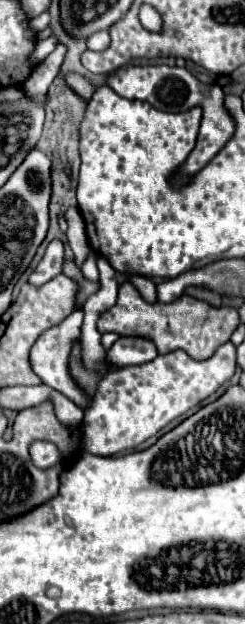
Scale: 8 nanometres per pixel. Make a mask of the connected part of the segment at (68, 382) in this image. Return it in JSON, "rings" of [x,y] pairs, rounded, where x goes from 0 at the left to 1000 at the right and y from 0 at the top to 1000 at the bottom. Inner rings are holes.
{"rings":[[[314,494],[290,506],[273,506],[249,519],[233,519],[224,526],[208,526],[208,532],[184,532],[159,538],[159,545],[135,551],[127,558],[127,590],[135,596],[176,609],[176,615],[241,625],[249,631],[265,631],[282,641],[298,641],[314,651],[347,654],[363,647],[363,638],[306,619],[306,612],[282,603],[273,593],[273,577],[282,577],[282,564],[290,564],[290,551],[306,545],[322,545],[322,529],[339,519],[339,494]]]}

